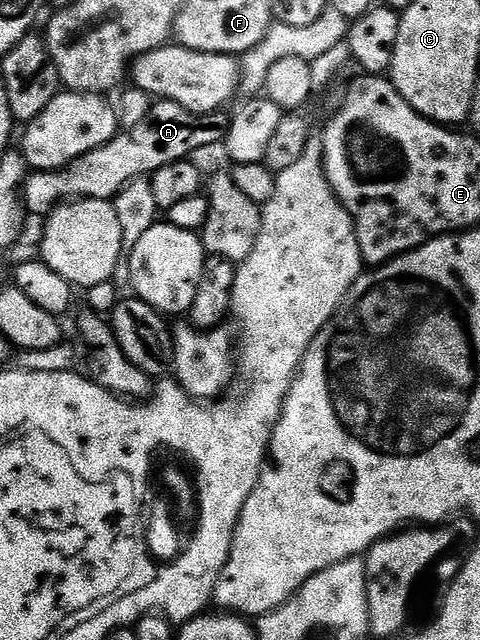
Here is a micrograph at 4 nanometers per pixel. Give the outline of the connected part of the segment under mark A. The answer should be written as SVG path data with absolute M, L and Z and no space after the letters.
M158 100L147 119L143 119L143 123L138 123L132 131L118 132L117 136L111 138L103 147L87 151L87 155L75 159L66 168L52 169L46 173L30 172L23 182L23 204L30 214L48 215L58 205L67 201L113 201L117 194L123 192L133 181L148 178L155 171L159 171L159 167L167 167L167 163L192 158L196 149L205 149L208 145L220 146L229 129L229 119L230 114L225 111L192 113L187 111L187 107L179 107L179 103L174 101Z

